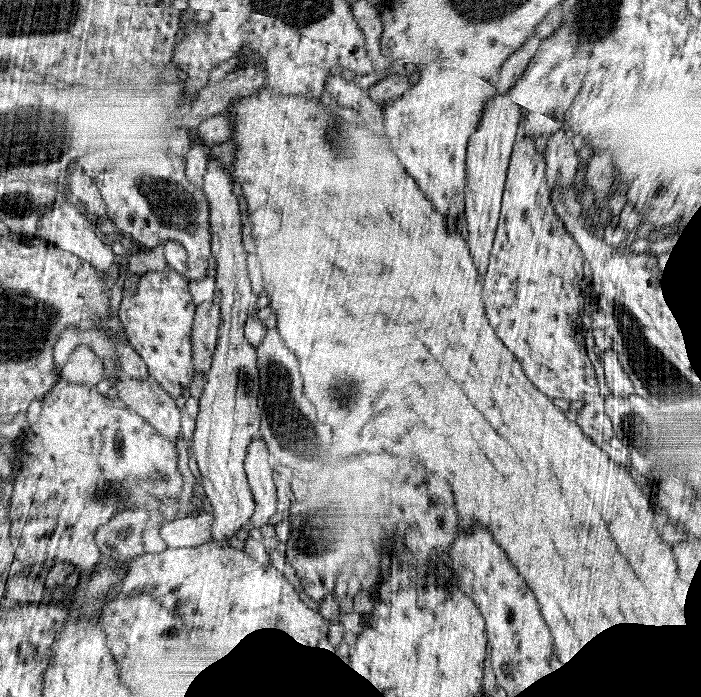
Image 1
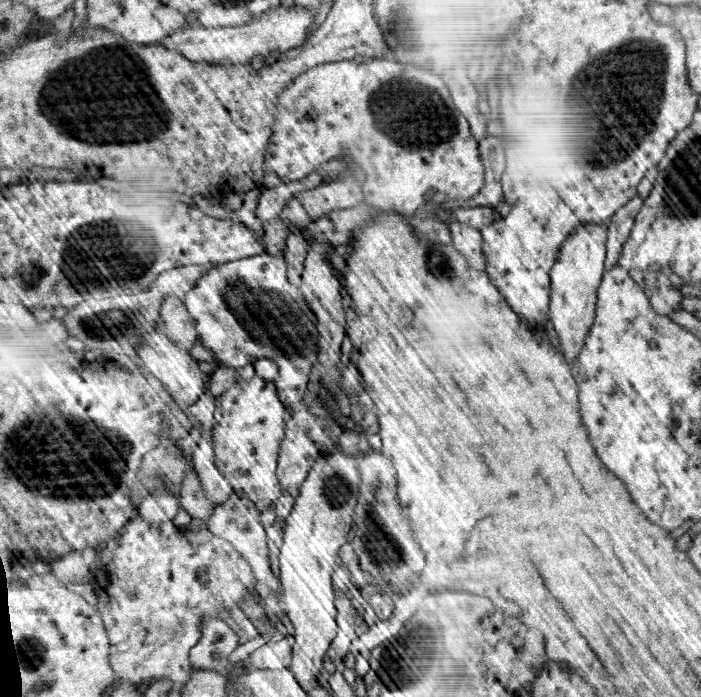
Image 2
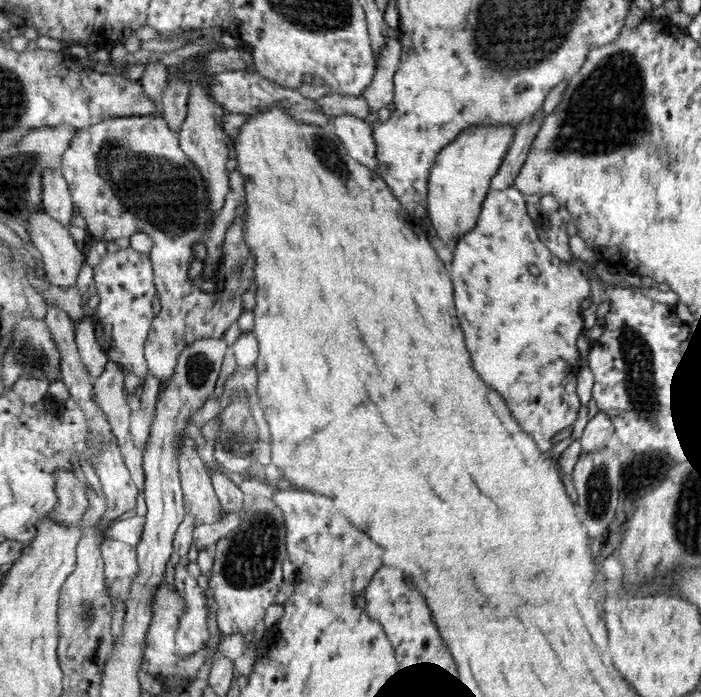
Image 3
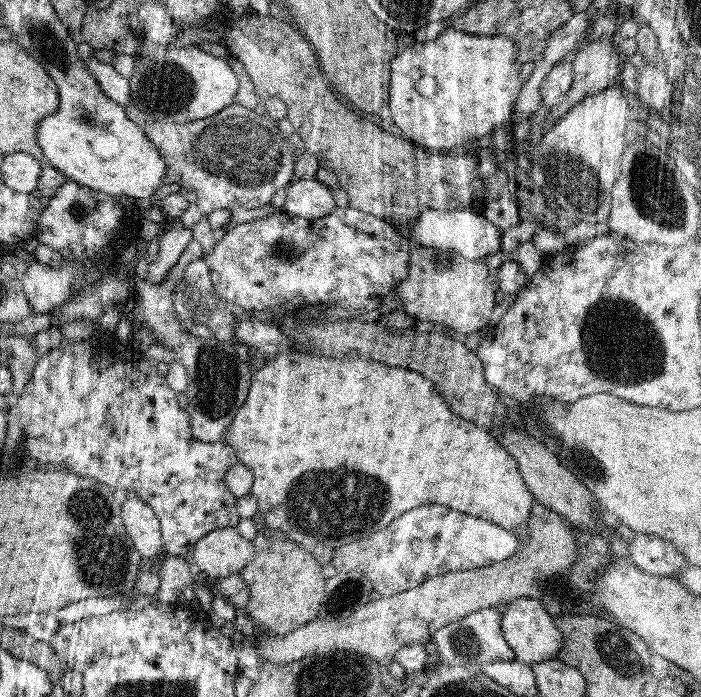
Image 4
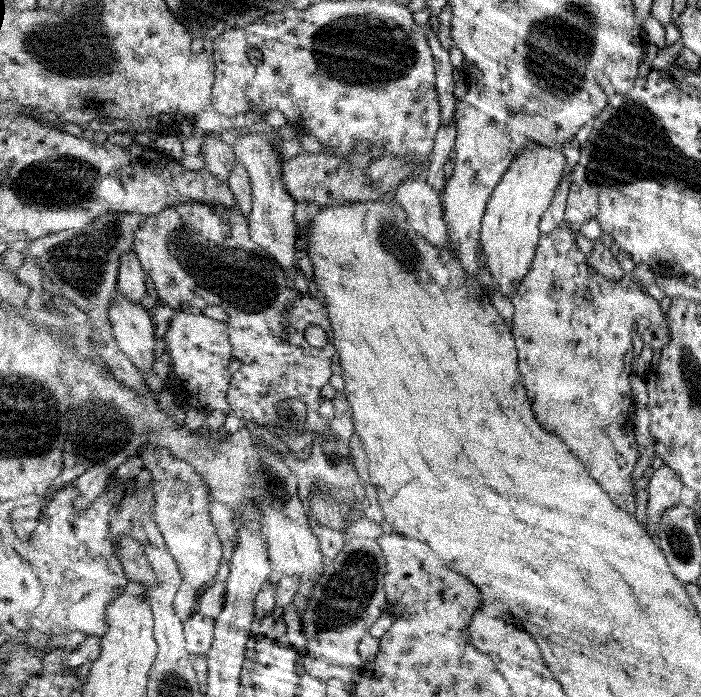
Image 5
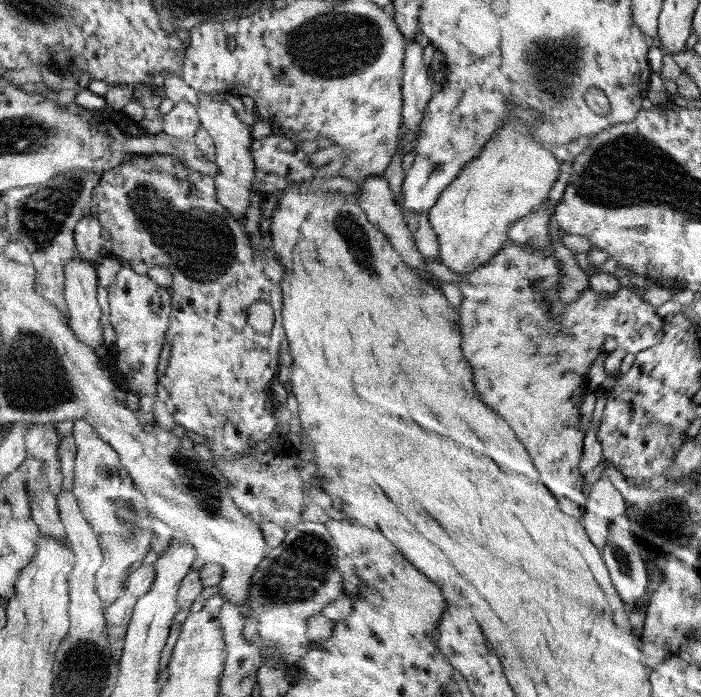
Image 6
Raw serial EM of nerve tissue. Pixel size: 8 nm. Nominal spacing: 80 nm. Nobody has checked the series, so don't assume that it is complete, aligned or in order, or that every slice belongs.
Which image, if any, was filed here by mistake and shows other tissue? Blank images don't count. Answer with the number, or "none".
4

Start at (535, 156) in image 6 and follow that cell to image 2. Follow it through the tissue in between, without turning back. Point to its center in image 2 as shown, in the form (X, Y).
(582, 263)

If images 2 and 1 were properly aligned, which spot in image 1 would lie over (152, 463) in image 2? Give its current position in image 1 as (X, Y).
(71, 332)

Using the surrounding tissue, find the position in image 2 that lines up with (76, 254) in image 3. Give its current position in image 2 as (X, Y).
(197, 380)

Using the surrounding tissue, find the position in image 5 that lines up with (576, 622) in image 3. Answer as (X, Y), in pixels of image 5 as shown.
(686, 655)

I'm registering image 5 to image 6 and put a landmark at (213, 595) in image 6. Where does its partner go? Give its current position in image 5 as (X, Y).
(279, 620)

